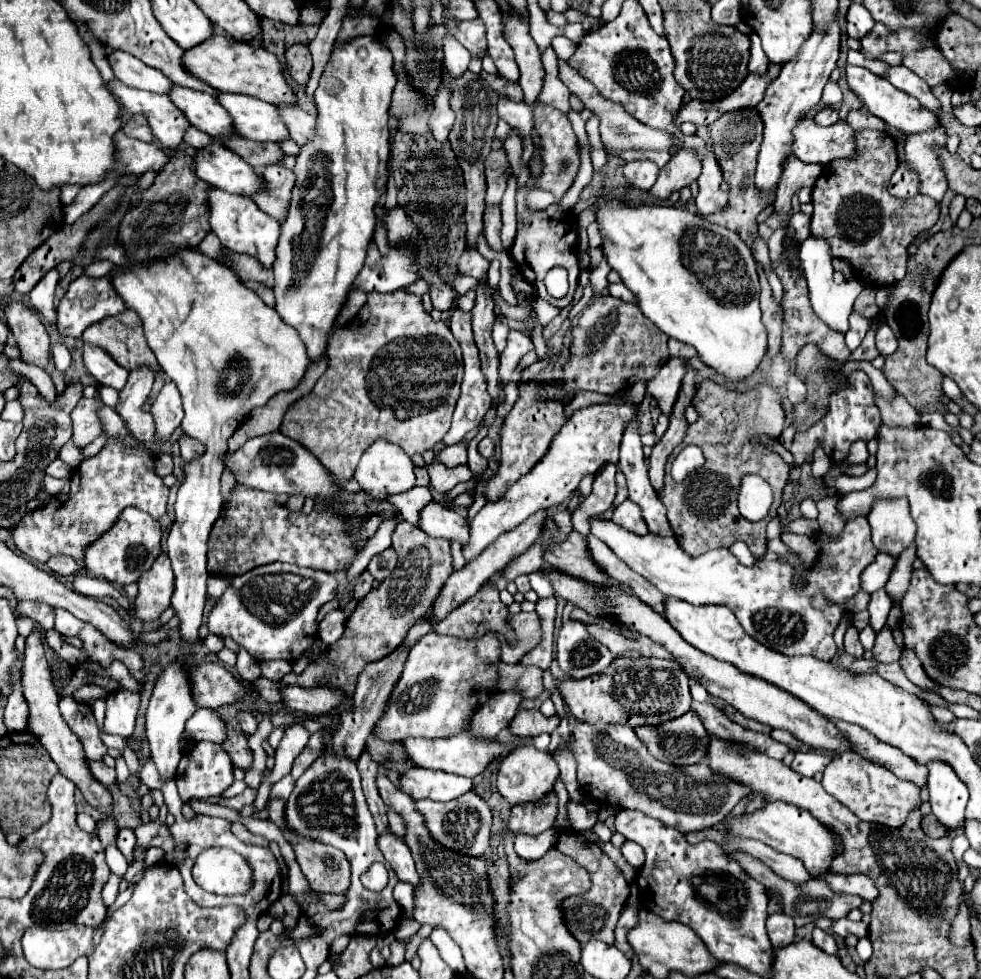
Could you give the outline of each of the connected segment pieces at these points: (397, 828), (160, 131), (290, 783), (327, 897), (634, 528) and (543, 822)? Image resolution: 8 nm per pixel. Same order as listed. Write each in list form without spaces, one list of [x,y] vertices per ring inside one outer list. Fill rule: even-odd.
[[[387,808],[387,817],[389,822],[389,827],[391,831],[398,837],[404,840],[406,830],[404,822],[399,814],[397,814],[392,808]]]
[[[118,79],[110,81],[108,89],[120,101],[120,105],[126,113],[132,113],[132,115],[142,113],[148,119],[148,123],[154,131],[154,137],[160,139],[162,147],[176,149],[182,145],[184,133],[190,127],[190,121],[170,101],[168,95],[162,97],[156,93],[146,93],[142,89],[122,85],[122,81],[118,81]]]
[[[292,775],[282,777],[282,779],[272,787],[272,799],[274,799],[274,797],[288,799],[288,795],[292,793],[292,787],[294,787],[294,777],[292,777]]]
[[[332,894],[314,895],[314,899],[321,899],[325,903],[325,905],[331,910],[339,909],[345,903],[345,896],[343,894],[341,895],[332,895]]]
[[[624,501],[622,505],[616,507],[614,511],[614,523],[626,527],[628,531],[636,533],[636,535],[646,535],[648,529],[646,529],[646,523],[642,521],[642,515],[640,515],[640,509],[632,503],[632,501]]]
[[[550,793],[542,805],[518,805],[512,809],[512,815],[508,819],[508,831],[512,835],[526,833],[526,835],[538,835],[546,829],[554,827],[554,819],[558,813],[558,797],[556,793]]]

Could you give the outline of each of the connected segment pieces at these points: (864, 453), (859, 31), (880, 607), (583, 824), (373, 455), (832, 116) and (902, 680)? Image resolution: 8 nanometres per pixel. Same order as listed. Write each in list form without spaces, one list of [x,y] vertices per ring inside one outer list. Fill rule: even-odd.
[[[854,441],[852,449],[850,449],[850,461],[866,463],[866,459],[868,459],[868,449],[866,449],[866,441]]]
[[[852,3],[848,9],[848,35],[854,39],[862,39],[866,35],[872,33],[876,21],[872,19],[872,15],[868,13],[868,9],[864,5]]]
[[[884,589],[872,593],[872,601],[868,605],[868,611],[870,611],[870,627],[874,631],[880,631],[884,627],[890,609],[892,609],[892,601]]]
[[[571,799],[567,804],[568,819],[571,827],[575,831],[585,831],[591,829],[597,821],[597,814],[589,812],[582,804],[578,804]]]
[[[376,441],[366,449],[354,479],[374,501],[384,501],[388,495],[408,491],[416,485],[410,457],[388,441]]]
[[[822,107],[822,109],[816,113],[816,117],[814,117],[814,121],[816,121],[820,127],[834,125],[838,119],[840,119],[840,117],[838,117],[838,111],[836,111],[834,107]]]
[[[898,662],[888,663],[888,665],[886,665],[886,663],[880,663],[880,665],[876,667],[876,673],[878,673],[882,679],[890,681],[892,685],[902,687],[902,689],[914,693],[914,695],[918,695],[918,693],[922,691],[922,689],[918,689],[914,683],[908,681],[908,677],[904,675],[904,671],[902,671],[902,667]]]

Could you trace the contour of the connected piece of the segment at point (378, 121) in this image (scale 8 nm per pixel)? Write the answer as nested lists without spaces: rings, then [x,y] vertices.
[[[358,35],[346,43],[340,43],[340,45],[334,45],[334,51],[330,55],[330,61],[326,63],[324,67],[324,73],[320,77],[320,85],[314,93],[314,99],[316,99],[316,107],[318,107],[318,117],[316,117],[316,137],[314,141],[310,141],[308,145],[302,147],[298,159],[296,159],[296,177],[298,177],[298,185],[294,187],[294,201],[290,205],[290,213],[286,217],[286,221],[282,223],[282,237],[280,237],[280,243],[278,243],[278,259],[274,263],[274,275],[276,275],[276,287],[274,287],[274,295],[276,295],[276,311],[278,315],[288,323],[292,325],[304,345],[308,347],[308,355],[312,361],[320,359],[320,355],[324,353],[326,349],[326,343],[328,343],[328,337],[330,337],[330,331],[334,327],[334,321],[346,301],[346,295],[350,291],[350,285],[354,281],[354,277],[360,273],[362,265],[364,265],[364,257],[366,257],[366,247],[374,235],[374,227],[376,227],[376,213],[374,213],[374,207],[376,203],[380,201],[380,197],[384,195],[386,191],[386,181],[388,181],[388,155],[390,155],[390,125],[388,125],[388,119],[390,119],[390,103],[392,103],[392,91],[394,91],[394,85],[396,85],[396,75],[394,75],[394,57],[390,53],[390,49],[386,45],[380,43],[378,37],[374,35]]]

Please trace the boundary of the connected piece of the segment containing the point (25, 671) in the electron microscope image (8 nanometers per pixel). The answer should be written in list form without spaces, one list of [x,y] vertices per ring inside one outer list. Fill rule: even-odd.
[[[36,623],[36,629],[34,633],[26,639],[26,657],[24,657],[24,667],[22,667],[22,689],[24,689],[24,697],[26,697],[26,703],[28,703],[28,709],[30,709],[30,717],[28,717],[28,729],[38,735],[38,739],[42,741],[42,745],[46,745],[52,761],[58,765],[60,773],[70,779],[78,789],[80,793],[84,795],[84,799],[94,807],[98,809],[102,815],[106,815],[106,821],[100,821],[98,823],[98,829],[96,829],[96,835],[102,843],[102,849],[106,849],[108,845],[116,845],[116,837],[118,837],[118,825],[112,817],[112,793],[98,781],[94,781],[94,775],[90,773],[88,769],[88,763],[86,763],[86,755],[84,755],[84,747],[80,743],[80,739],[70,731],[70,727],[66,725],[66,721],[62,719],[60,711],[58,711],[58,693],[52,685],[52,677],[50,677],[50,667],[48,667],[48,661],[46,661],[46,655],[44,655],[44,645],[42,645],[42,635],[40,635],[40,625]]]

